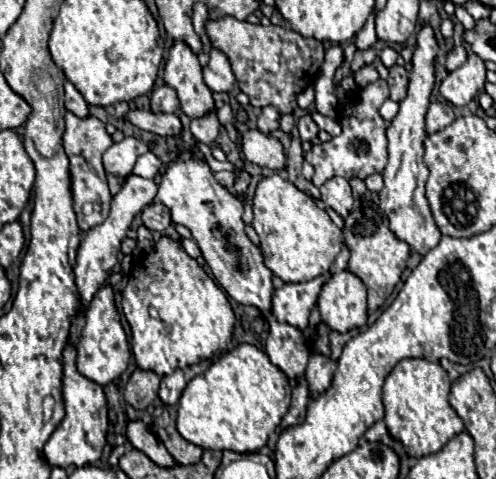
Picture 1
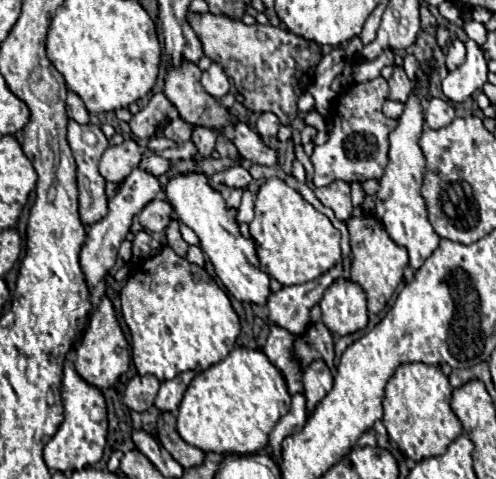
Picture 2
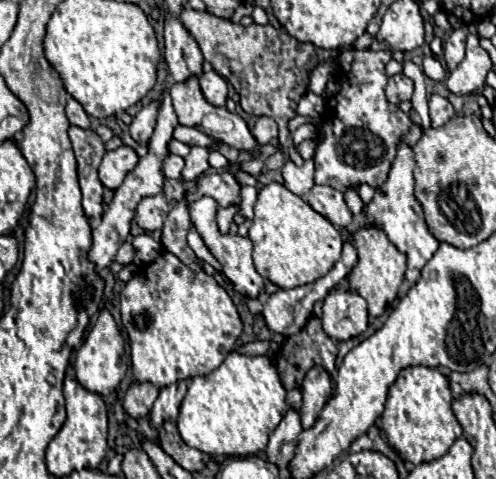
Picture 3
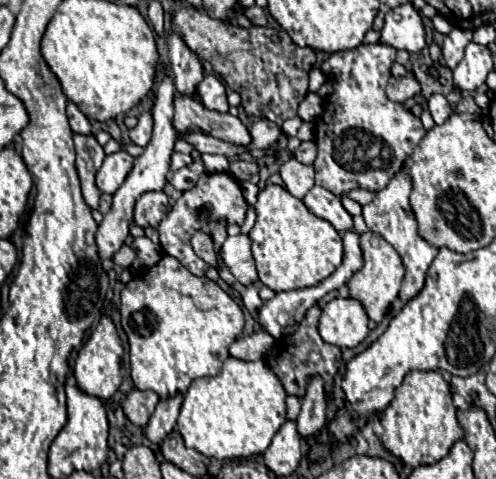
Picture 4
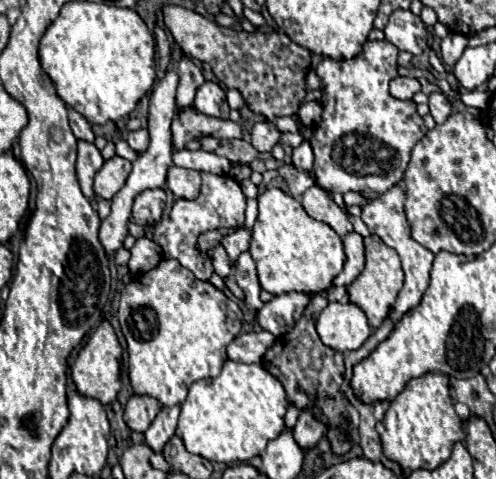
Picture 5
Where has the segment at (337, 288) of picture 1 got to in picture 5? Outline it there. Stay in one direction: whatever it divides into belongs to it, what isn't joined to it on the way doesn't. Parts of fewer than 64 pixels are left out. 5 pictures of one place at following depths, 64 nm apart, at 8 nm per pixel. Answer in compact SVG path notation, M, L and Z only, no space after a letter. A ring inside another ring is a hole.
M328 302L316 322L316 330L320 334L320 340L326 346L336 348L338 352L360 348L372 334L366 314L352 302Z

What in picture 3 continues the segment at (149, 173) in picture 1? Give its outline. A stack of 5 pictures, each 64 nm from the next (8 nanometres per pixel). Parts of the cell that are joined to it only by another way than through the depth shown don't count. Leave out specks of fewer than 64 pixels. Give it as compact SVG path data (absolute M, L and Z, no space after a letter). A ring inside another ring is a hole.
M174 154L166 156L164 162L162 162L162 174L166 178L178 178L180 172L182 172L182 168L184 168L184 158L174 156Z

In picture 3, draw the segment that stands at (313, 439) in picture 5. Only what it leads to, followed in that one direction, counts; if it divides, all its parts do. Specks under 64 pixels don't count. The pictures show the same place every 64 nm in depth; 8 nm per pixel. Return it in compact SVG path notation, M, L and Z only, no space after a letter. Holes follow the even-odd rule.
M314 366L308 370L304 382L302 382L302 416L304 416L304 428L310 428L320 414L320 408L324 408L328 396L332 390L332 378L322 366Z

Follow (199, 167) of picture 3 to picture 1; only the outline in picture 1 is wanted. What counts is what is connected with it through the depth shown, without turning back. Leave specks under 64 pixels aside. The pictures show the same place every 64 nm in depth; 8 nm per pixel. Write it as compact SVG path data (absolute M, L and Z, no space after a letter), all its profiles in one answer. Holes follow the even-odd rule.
M212 110L212 112L208 112L200 118L192 118L190 130L192 130L192 134L198 142L212 146L218 132L220 132L220 122L218 122L218 116L216 116L216 110Z

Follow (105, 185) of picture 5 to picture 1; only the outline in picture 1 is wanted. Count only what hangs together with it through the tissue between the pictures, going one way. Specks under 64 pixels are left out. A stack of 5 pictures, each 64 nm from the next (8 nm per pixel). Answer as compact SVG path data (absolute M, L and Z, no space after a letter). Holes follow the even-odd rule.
M124 138L122 142L116 142L112 144L106 152L104 152L104 168L108 174L116 174L116 176L122 176L126 178L138 156L148 152L149 146L136 138Z

